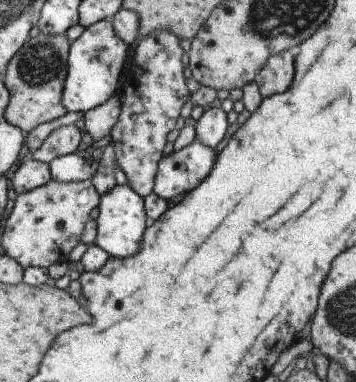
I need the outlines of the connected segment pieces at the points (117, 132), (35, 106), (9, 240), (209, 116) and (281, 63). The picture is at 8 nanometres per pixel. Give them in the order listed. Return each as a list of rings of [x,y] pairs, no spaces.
[[[156,29],[142,37],[131,50],[128,68],[134,68],[132,80],[128,80],[128,87],[122,91],[121,111],[111,130],[111,144],[115,158],[127,176],[127,185],[144,198],[153,192],[157,166],[163,157],[168,134],[175,128],[180,109],[190,100],[191,94],[184,77],[183,50],[175,34]]]
[[[43,35],[29,38],[14,54],[5,68],[2,79],[10,100],[5,119],[26,134],[44,122],[52,122],[67,113],[63,105],[63,86],[67,77],[68,40],[64,35]]]
[[[50,180],[48,184],[40,188],[18,195],[2,236],[5,254],[14,257],[23,269],[28,267],[48,268],[55,262],[68,262],[68,254],[80,244],[82,230],[84,230],[86,223],[91,220],[90,212],[99,205],[100,199],[101,196],[91,180],[70,181],[69,183]]]
[[[215,103],[207,107],[202,116],[197,120],[195,126],[195,131],[197,132],[196,141],[216,148],[218,142],[226,136],[228,126],[227,113],[218,103]]]
[[[294,50],[281,51],[268,57],[266,64],[256,73],[255,83],[260,86],[262,96],[272,96],[276,92],[284,92],[290,88],[292,76],[294,76]]]

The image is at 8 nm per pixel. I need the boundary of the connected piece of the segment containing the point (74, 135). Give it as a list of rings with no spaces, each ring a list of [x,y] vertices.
[[[76,125],[60,126],[53,130],[38,150],[33,152],[32,158],[43,163],[52,162],[55,158],[75,153],[82,137],[82,130]]]

